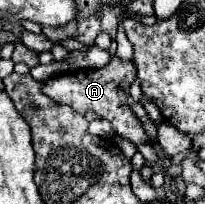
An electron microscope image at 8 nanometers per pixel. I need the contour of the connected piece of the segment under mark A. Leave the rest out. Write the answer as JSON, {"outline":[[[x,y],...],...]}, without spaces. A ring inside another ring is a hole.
{"outline":[[[113,56],[111,62],[103,68],[97,70],[79,70],[79,72],[71,72],[71,74],[61,74],[55,78],[47,78],[41,84],[41,92],[45,96],[49,96],[53,102],[57,104],[65,104],[69,108],[73,108],[77,114],[85,116],[85,112],[95,112],[99,118],[105,118],[111,122],[113,130],[121,136],[131,140],[133,144],[149,144],[147,134],[143,132],[143,126],[139,122],[139,118],[133,114],[133,110],[125,104],[121,104],[119,100],[119,89],[129,90],[137,77],[137,69],[132,61],[122,61]]]}

